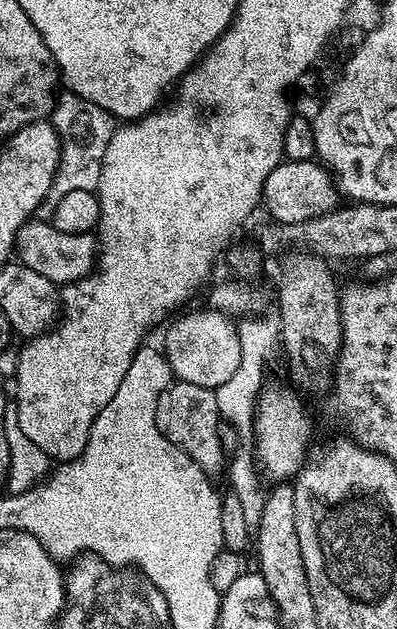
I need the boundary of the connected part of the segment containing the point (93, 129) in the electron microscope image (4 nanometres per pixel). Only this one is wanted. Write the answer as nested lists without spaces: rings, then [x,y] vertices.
[[[64,91],[56,101],[51,121],[60,136],[60,162],[48,189],[48,194],[37,206],[34,217],[38,221],[52,221],[55,208],[70,192],[96,191],[102,172],[102,160],[117,122],[113,115],[97,105],[83,101],[77,94]]]

